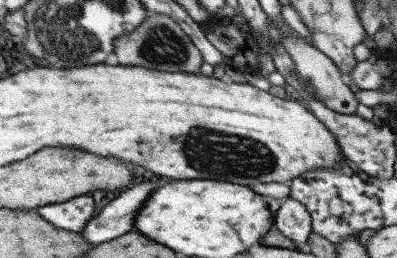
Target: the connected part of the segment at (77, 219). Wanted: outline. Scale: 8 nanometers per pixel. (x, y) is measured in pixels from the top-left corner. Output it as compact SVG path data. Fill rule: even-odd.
M78 196L68 202L62 201L62 204L54 203L44 208L38 207L36 211L58 228L80 232L84 230L90 216L94 216L94 200L90 196Z

